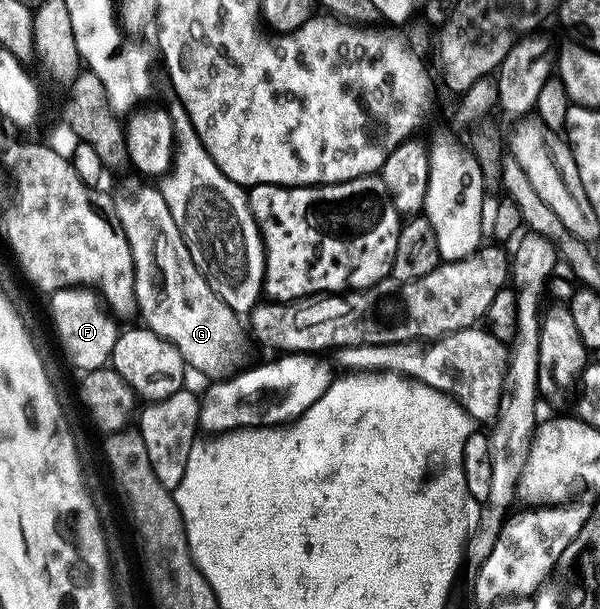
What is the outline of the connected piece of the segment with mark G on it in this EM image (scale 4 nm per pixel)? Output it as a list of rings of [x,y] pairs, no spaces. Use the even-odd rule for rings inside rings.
[[[160,187],[133,188],[115,200],[115,208],[116,204],[117,216],[115,215],[115,220],[120,231],[124,232],[125,237],[129,239],[134,265],[154,264],[158,274],[161,275],[161,297],[158,298],[157,304],[142,303],[139,308],[139,316],[145,319],[142,320],[144,327],[150,328],[155,334],[167,337],[177,347],[179,354],[183,354],[186,365],[192,371],[194,368],[195,371],[202,372],[205,376],[213,376],[209,378],[232,376],[246,363],[243,352],[245,336],[241,333],[240,322],[237,321],[240,320],[238,313],[233,312],[227,306],[227,302],[223,302],[223,298],[219,298],[210,277],[197,269],[197,264],[191,258],[185,240],[181,236],[179,226],[175,226],[175,222],[171,218],[171,210],[163,198]]]

